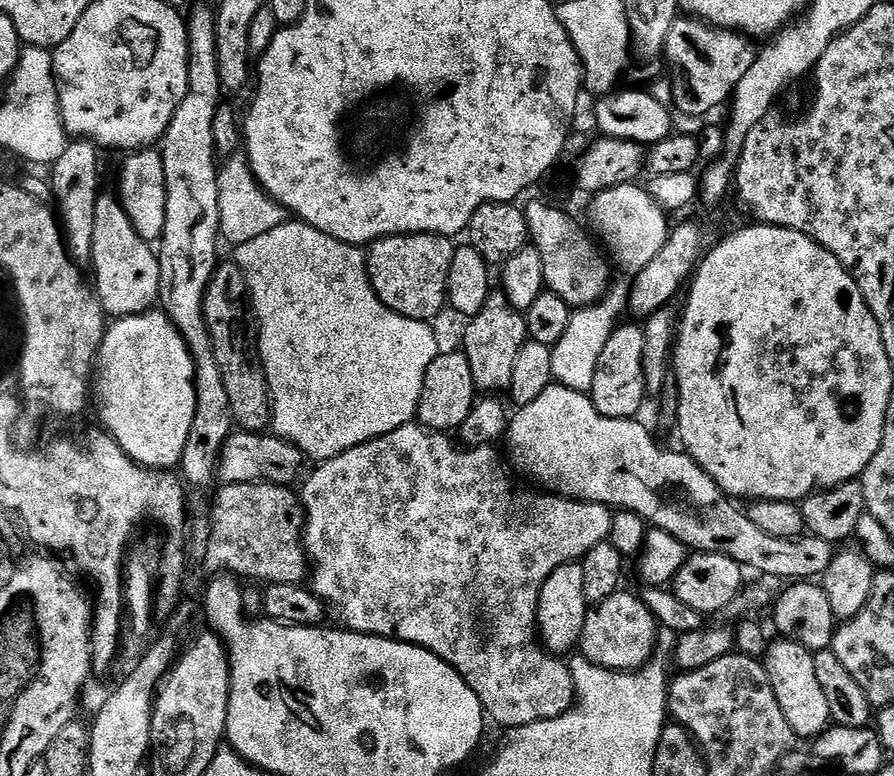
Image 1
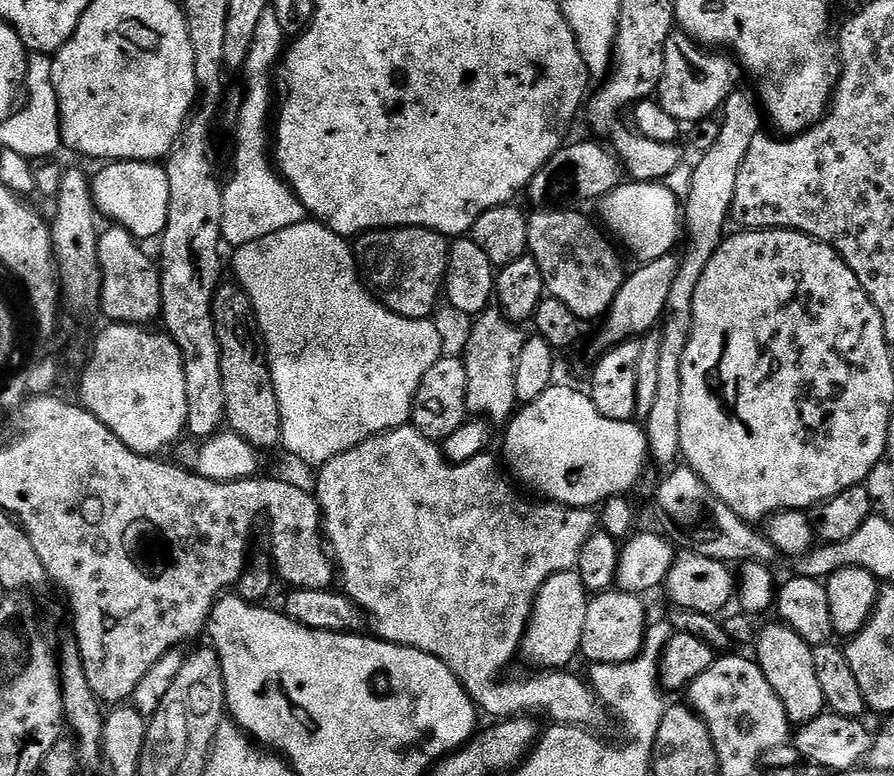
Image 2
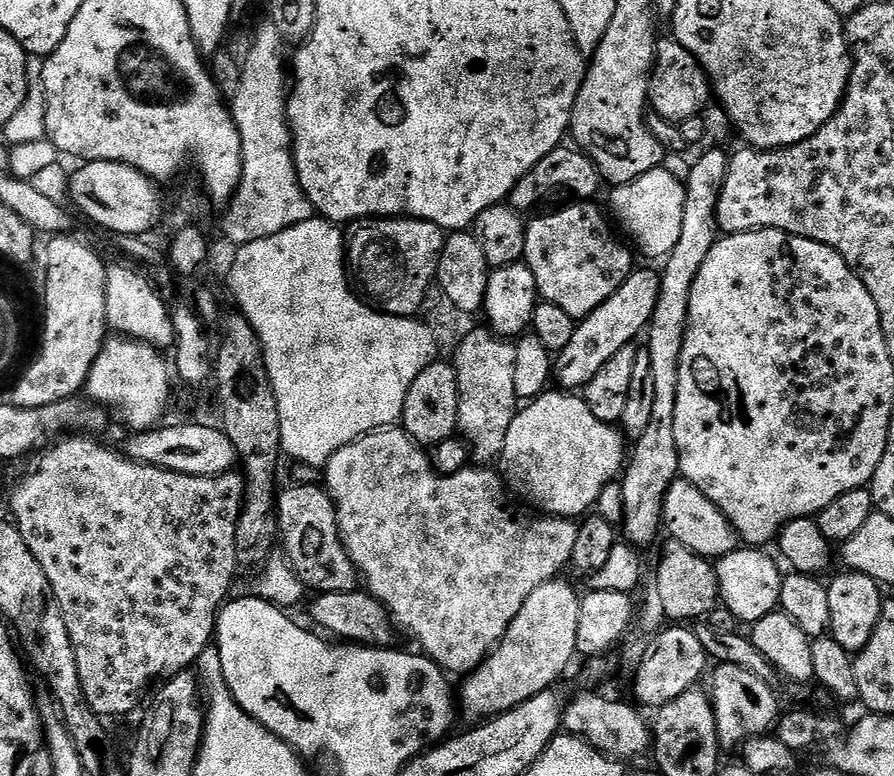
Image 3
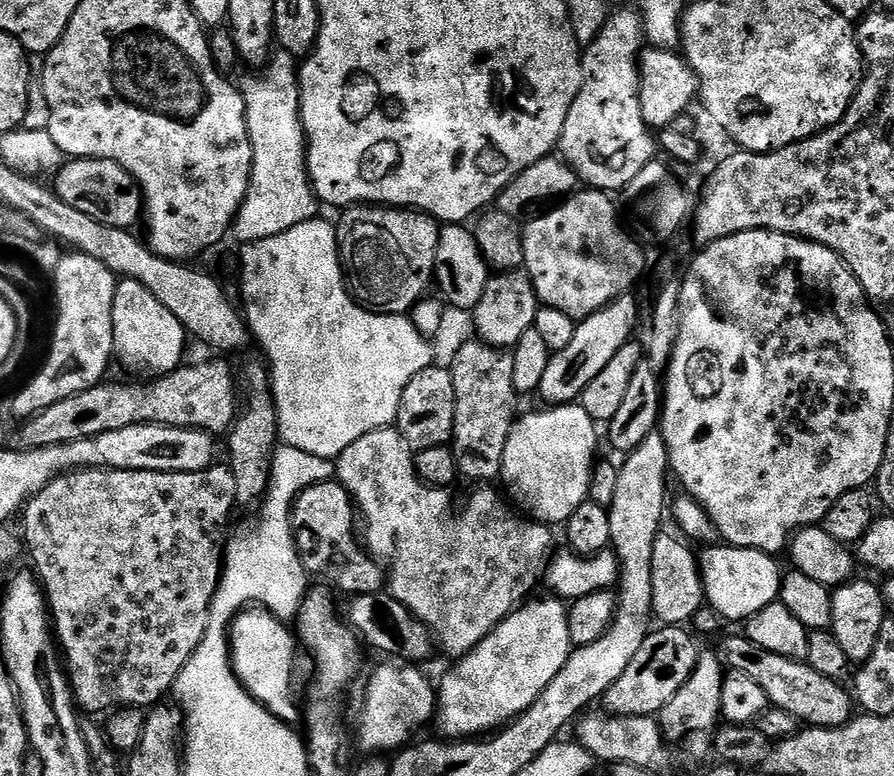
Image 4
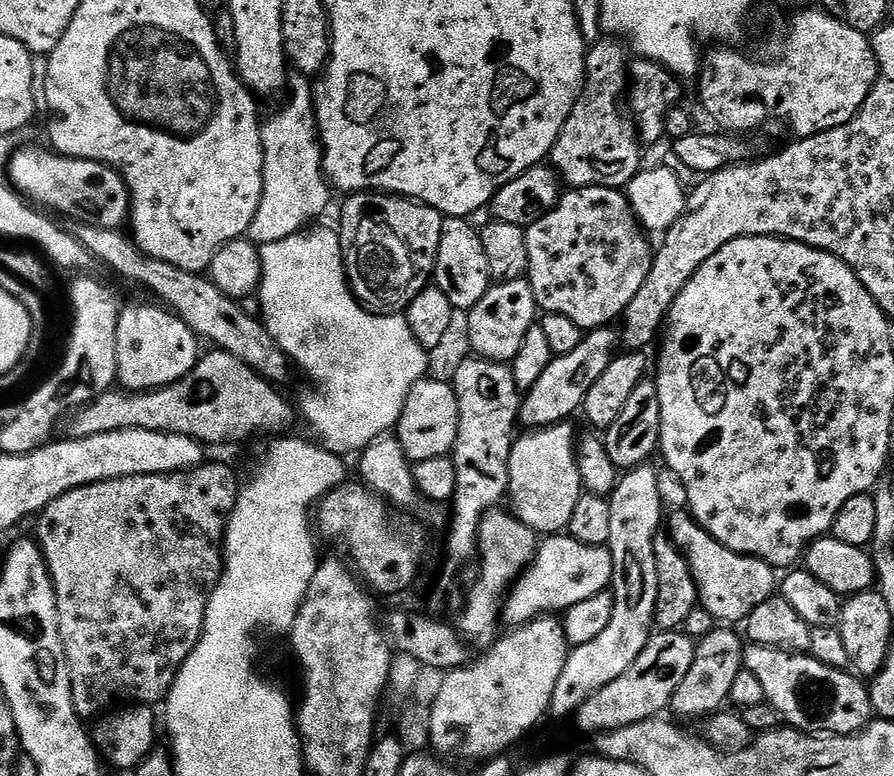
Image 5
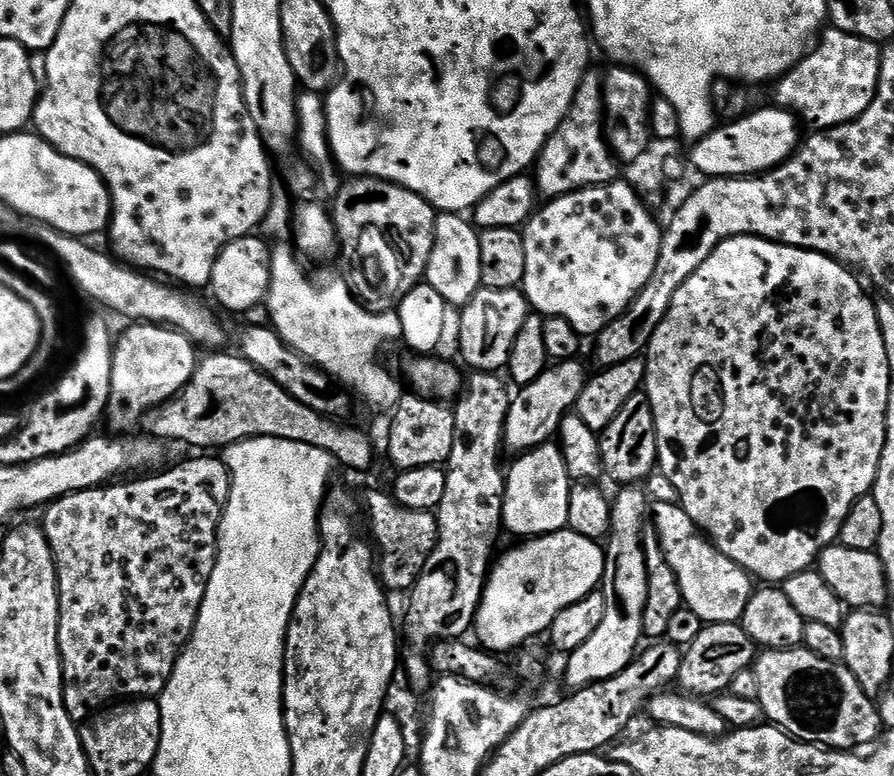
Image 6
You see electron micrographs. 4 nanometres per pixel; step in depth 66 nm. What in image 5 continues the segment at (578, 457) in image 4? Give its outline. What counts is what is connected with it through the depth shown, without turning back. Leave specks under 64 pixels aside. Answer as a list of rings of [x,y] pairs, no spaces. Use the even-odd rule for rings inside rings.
[[[568,422],[551,424],[549,428],[529,431],[524,434],[528,436],[521,435],[512,445],[507,494],[507,499],[512,500],[510,511],[537,534],[563,533],[582,495],[576,465],[578,432],[570,425]]]

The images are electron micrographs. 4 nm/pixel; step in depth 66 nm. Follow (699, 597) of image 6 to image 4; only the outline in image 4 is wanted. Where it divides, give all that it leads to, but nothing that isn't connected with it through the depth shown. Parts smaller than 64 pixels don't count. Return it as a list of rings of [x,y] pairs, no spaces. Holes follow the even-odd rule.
[[[719,547],[699,557],[704,595],[711,608],[724,617],[725,621],[747,622],[751,616],[758,614],[758,610],[777,603],[782,568],[772,561],[775,559],[771,555],[754,552],[751,548]]]

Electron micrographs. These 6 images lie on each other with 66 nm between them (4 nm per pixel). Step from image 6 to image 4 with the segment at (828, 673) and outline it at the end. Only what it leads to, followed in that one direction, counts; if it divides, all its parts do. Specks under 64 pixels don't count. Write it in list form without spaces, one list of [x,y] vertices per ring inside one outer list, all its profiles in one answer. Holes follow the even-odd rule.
[[[744,634],[726,637],[722,656],[727,663],[729,660],[736,667],[733,669],[739,670],[763,686],[771,707],[790,714],[793,720],[801,725],[810,728],[840,728],[848,723],[853,715],[854,700],[849,689],[847,692],[846,689],[839,688],[841,685],[837,681],[818,674],[807,662],[797,662],[786,656],[763,652]]]

